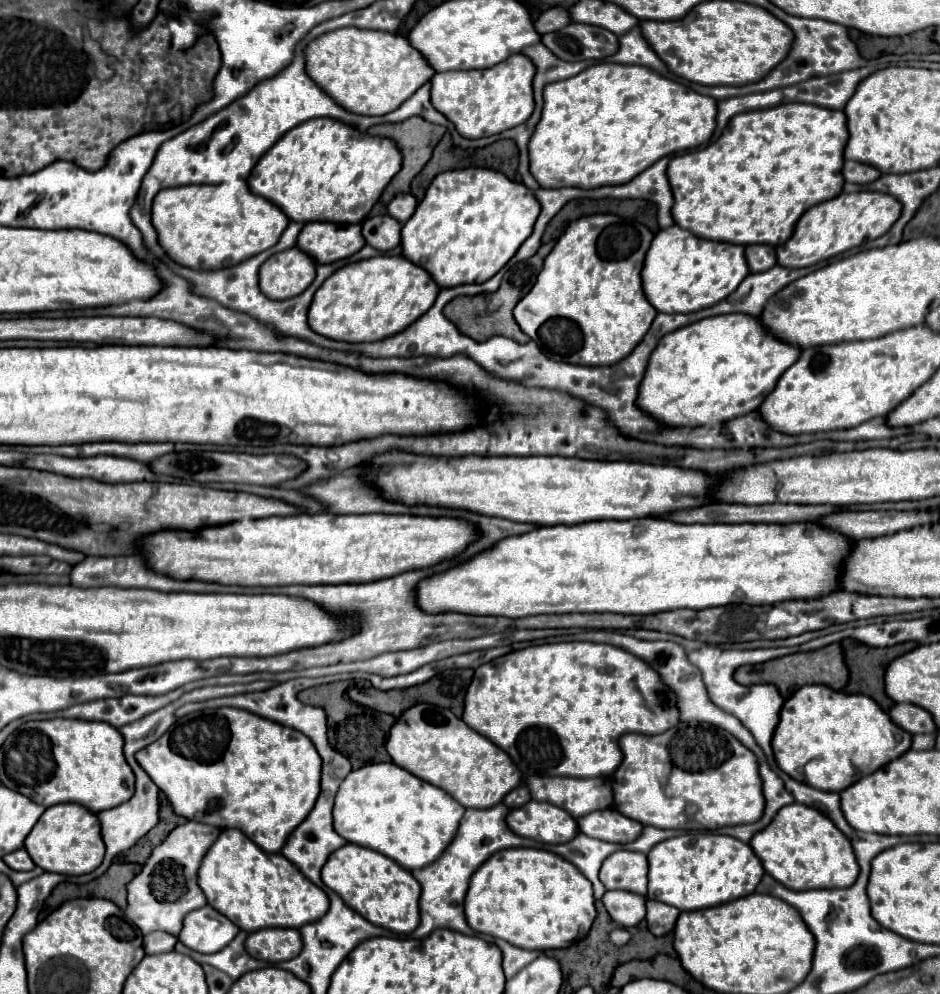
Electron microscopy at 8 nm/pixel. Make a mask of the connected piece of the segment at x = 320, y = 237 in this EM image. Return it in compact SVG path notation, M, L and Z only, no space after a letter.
M305 224L297 236L297 248L317 264L331 264L353 256L365 246L359 224Z

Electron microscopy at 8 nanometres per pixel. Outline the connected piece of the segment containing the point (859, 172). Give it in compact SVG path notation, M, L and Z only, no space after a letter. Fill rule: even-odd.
M847 160L843 166L843 176L847 182L853 182L853 184L869 184L871 180L877 180L881 176L881 172L867 164Z

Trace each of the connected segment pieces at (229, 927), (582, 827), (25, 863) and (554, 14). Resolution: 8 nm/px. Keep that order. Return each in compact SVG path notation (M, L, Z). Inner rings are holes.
M203 906L185 916L179 940L195 952L213 954L223 950L237 932L239 928L231 924L231 920L215 912L211 906Z
M613 808L591 812L577 820L579 832L597 838L597 840L611 840L617 844L627 844L639 836L643 826Z
M25 848L15 850L15 852L7 854L7 856L3 856L3 862L5 862L9 868L13 868L13 870L33 870L33 868L35 868L35 864L33 864L33 860L29 858L29 854L27 854Z
M551 8L535 20L535 30L543 36L547 32L557 32L569 24L569 12L565 8Z

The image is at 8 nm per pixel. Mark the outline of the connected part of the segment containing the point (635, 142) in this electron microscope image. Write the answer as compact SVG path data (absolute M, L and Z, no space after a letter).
M595 64L573 78L547 84L543 98L543 114L529 140L531 174L541 188L577 186L589 190L625 184L655 160L705 144L715 130L715 100L701 96L679 82L661 78L643 66Z

